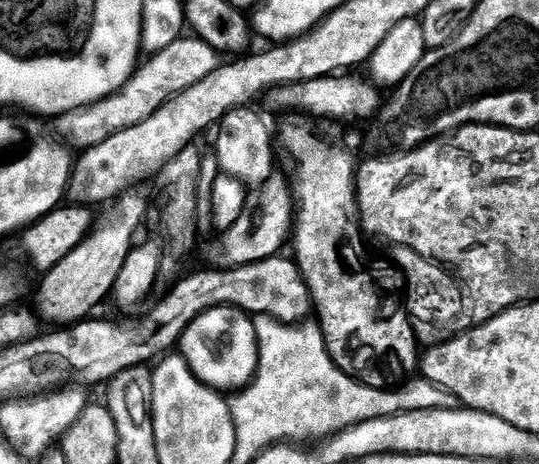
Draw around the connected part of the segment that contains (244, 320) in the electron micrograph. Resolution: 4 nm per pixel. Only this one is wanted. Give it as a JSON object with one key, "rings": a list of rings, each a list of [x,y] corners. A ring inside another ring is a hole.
{"rings":[[[215,306],[200,312],[197,317],[185,325],[186,333],[182,336],[181,355],[191,362],[206,360],[200,379],[212,388],[227,390],[226,388],[241,389],[249,385],[258,370],[258,335],[254,332],[254,321],[246,312],[237,307]]]}

